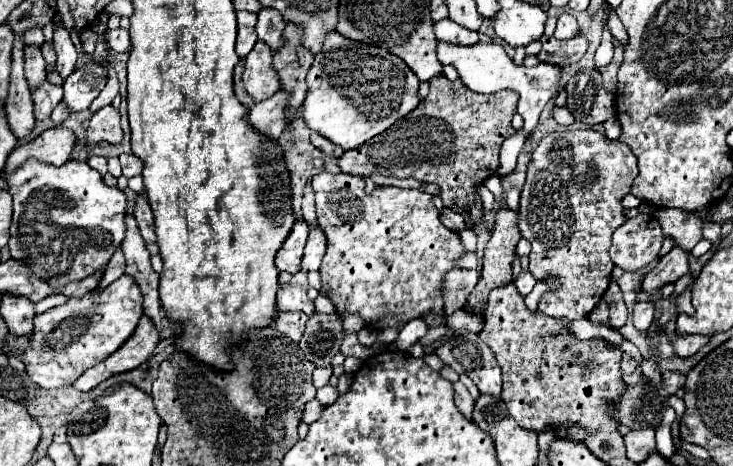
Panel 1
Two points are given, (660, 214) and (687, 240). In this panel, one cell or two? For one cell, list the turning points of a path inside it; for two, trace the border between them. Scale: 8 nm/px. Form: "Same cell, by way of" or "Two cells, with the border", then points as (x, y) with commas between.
Same cell, by way of (674, 230)

